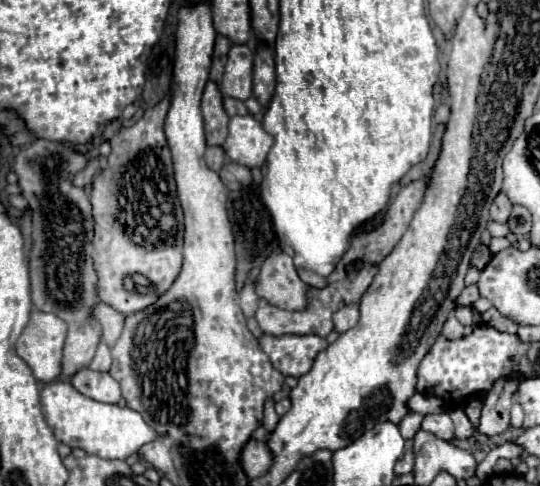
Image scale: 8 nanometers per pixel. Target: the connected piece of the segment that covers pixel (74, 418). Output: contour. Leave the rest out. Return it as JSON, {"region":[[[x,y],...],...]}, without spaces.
{"region":[[[67,380],[51,382],[41,390],[41,412],[59,442],[67,444],[69,448],[83,448],[89,454],[109,460],[125,460],[127,456],[135,454],[143,444],[157,438],[153,428],[149,428],[145,420],[141,420],[139,412],[127,406],[119,408],[117,404],[95,402],[77,392]]]}

